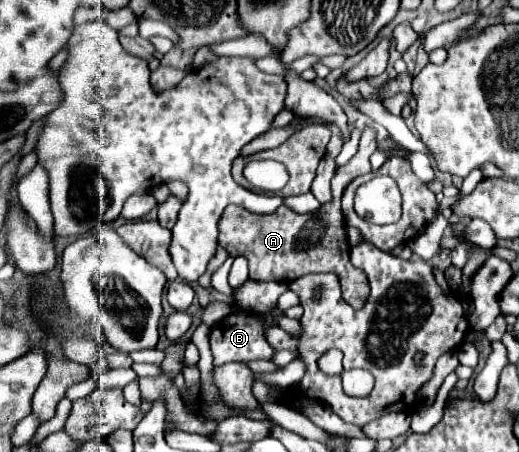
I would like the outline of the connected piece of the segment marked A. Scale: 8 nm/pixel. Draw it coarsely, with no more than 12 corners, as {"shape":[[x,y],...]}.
{"shape":[[376,131],[332,177],[318,213],[228,205],[218,243],[252,281],[360,275],[340,199],[370,173]]}

